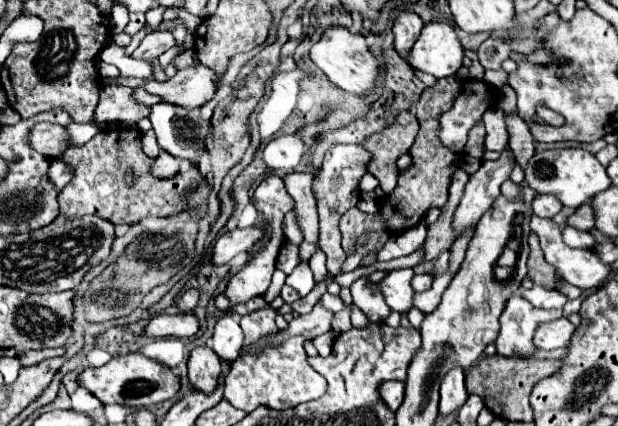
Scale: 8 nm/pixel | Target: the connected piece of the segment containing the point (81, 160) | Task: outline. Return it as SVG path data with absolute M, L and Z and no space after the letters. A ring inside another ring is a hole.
M112 128L112 130L104 130L100 134L96 134L90 142L82 144L82 146L72 146L64 152L64 162L68 162L74 168L74 178L72 182L60 192L58 196L58 204L60 204L60 214L68 216L68 218L80 218L86 214L96 214L100 218L106 218L114 224L136 224L146 216L174 216L180 214L184 210L192 210L198 206L204 206L208 200L208 192L210 186L208 182L202 178L202 174L198 172L196 166L190 166L190 170L170 178L170 180L156 180L150 176L148 168L154 162L152 158L148 158L142 152L142 144L140 144L140 132L138 130L130 130L130 128ZM132 166L134 168L134 186L128 188L124 184L124 174L126 168Z

